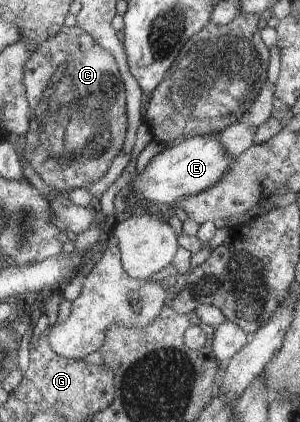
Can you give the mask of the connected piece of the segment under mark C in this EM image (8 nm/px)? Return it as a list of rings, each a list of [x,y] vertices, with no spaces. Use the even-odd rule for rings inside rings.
[[[66,26],[56,34],[53,38],[47,39],[36,46],[35,53],[25,63],[25,88],[26,95],[29,100],[29,130],[25,133],[26,146],[25,146],[25,158],[30,162],[30,165],[36,170],[36,173],[52,188],[57,191],[61,191],[62,194],[68,194],[74,189],[80,189],[81,187],[89,188],[94,185],[99,179],[102,179],[106,175],[106,171],[110,169],[110,163],[112,159],[118,155],[118,151],[123,149],[122,143],[124,143],[124,137],[126,137],[126,129],[128,129],[128,119],[126,119],[126,99],[124,99],[124,85],[120,81],[120,74],[118,73],[119,65],[114,55],[110,51],[106,51],[105,48],[98,44],[93,36],[86,30],[78,27]]]

